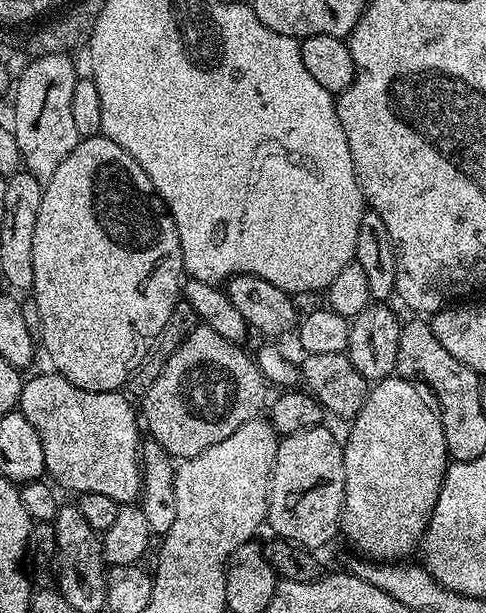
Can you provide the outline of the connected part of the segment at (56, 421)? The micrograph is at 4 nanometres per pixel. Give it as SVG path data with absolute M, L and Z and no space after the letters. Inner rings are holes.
M51 375L27 377L18 405L26 422L38 430L47 475L73 494L93 492L106 494L119 505L133 503L142 491L142 428L130 400L120 392L82 390L62 375Z

